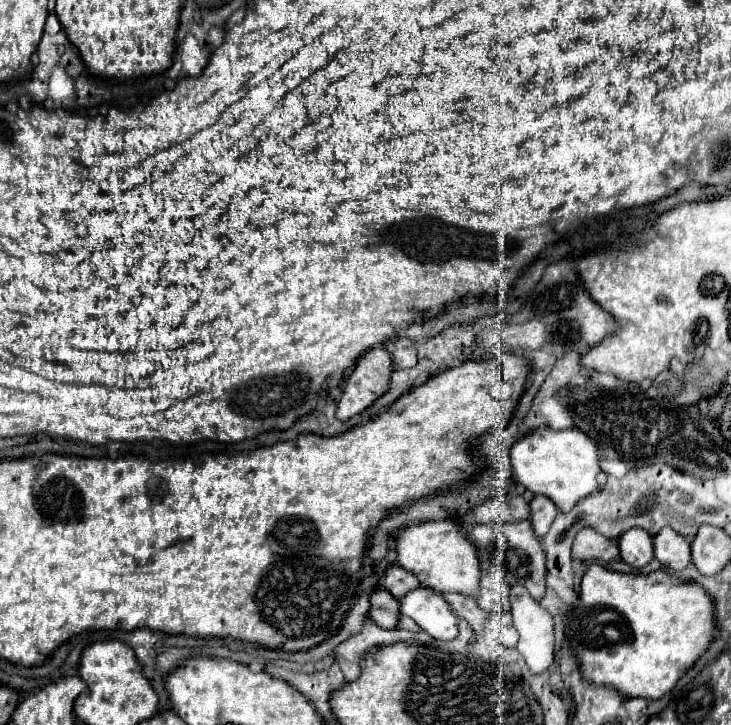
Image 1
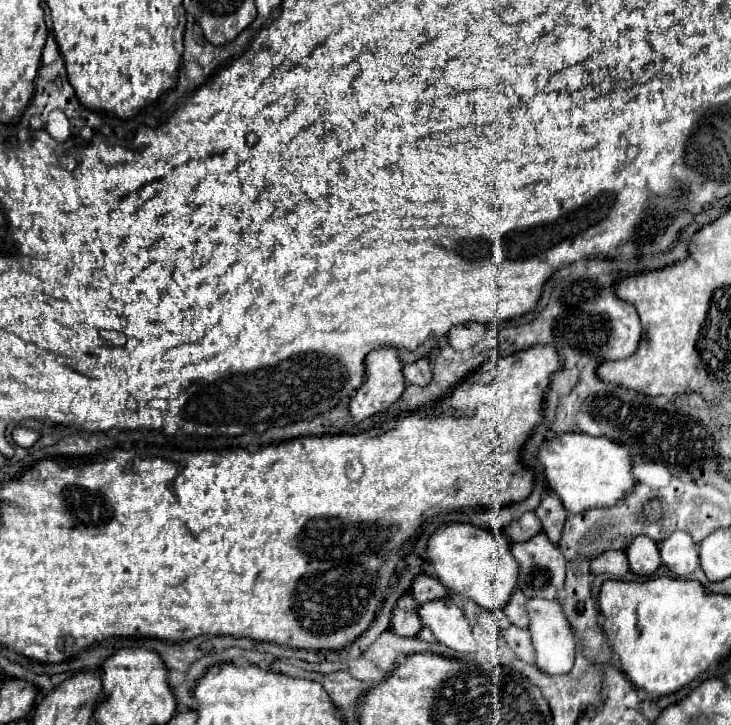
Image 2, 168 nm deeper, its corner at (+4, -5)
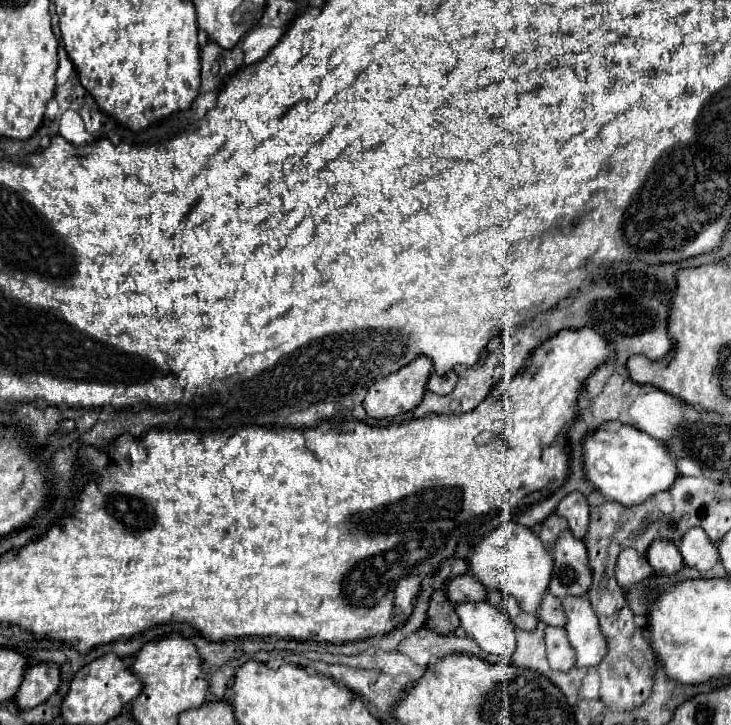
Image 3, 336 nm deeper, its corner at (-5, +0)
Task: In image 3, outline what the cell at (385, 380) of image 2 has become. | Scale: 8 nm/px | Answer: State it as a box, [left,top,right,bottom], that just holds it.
[364,356,432,418]

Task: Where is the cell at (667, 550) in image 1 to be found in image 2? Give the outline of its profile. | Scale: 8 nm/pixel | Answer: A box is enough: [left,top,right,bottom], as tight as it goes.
[659,531,699,577]

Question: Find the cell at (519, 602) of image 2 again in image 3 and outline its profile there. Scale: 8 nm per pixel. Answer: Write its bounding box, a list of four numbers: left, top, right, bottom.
[538,594,562,626]

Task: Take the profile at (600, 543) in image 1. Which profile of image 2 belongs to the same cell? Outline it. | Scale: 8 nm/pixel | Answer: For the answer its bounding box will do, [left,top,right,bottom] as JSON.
[591,551,629,579]

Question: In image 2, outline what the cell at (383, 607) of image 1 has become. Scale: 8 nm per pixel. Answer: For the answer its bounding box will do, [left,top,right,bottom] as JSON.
[391,595,421,637]

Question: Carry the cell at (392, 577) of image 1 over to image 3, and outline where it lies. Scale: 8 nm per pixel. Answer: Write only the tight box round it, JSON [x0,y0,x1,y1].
[444,574,486,604]

